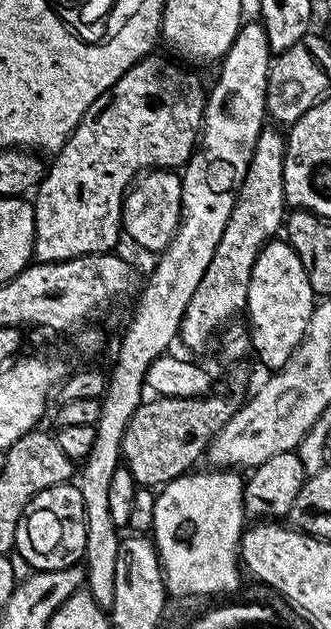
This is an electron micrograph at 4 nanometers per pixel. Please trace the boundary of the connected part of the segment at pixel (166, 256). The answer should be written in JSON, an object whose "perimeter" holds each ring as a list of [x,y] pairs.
{"perimeter":[[[255,19],[250,21],[240,25],[237,39],[233,39],[218,66],[219,78],[207,93],[207,112],[203,114],[199,144],[181,173],[183,213],[179,217],[179,226],[169,247],[158,254],[155,274],[138,292],[135,314],[119,341],[115,370],[111,377],[109,373],[105,385],[101,415],[94,425],[93,451],[89,451],[77,473],[81,499],[85,503],[85,585],[105,611],[110,610],[113,603],[117,547],[121,540],[113,515],[109,515],[109,482],[113,479],[113,471],[121,467],[123,436],[144,400],[144,381],[150,364],[166,354],[172,348],[171,344],[176,344],[189,299],[193,299],[193,291],[197,291],[213,260],[213,251],[217,251],[217,243],[221,243],[221,235],[225,235],[225,223],[229,223],[229,215],[233,215],[233,203],[245,179],[245,171],[249,171],[253,147],[257,147],[259,133],[265,128],[267,76],[273,54],[262,24]]]}

